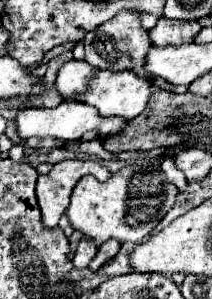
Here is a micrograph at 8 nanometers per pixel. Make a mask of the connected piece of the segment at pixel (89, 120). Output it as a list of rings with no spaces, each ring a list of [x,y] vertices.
[[[63,101],[55,109],[25,109],[17,117],[17,131],[23,139],[29,137],[55,137],[61,141],[79,141],[89,131],[99,131],[101,137],[111,137],[113,133],[121,131],[127,121],[121,121],[121,117],[105,119],[97,113],[97,109],[89,109],[89,105],[81,105],[77,101]]]

